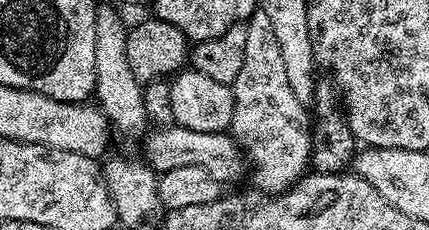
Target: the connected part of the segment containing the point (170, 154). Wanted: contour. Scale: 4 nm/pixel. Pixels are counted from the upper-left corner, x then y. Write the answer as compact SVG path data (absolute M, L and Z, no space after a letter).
M159 126L151 131L146 133L148 134L147 141L143 144L141 156L147 167L154 168L156 173L162 174L169 170L177 170L177 166L201 166L201 170L205 170L214 180L226 182L226 180L235 180L242 174L243 164L245 168L245 153L235 143L235 137L227 132L198 132L178 126Z

